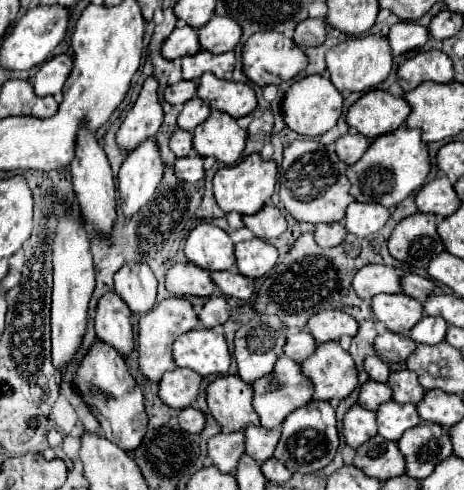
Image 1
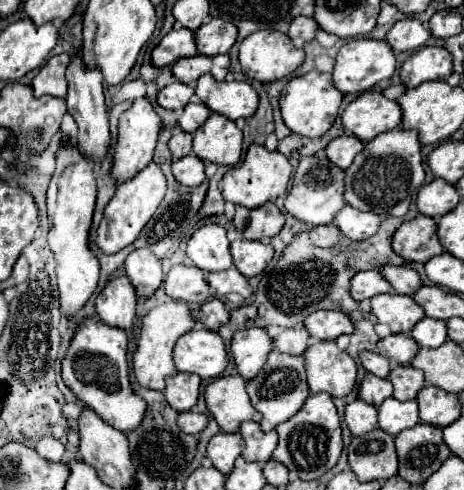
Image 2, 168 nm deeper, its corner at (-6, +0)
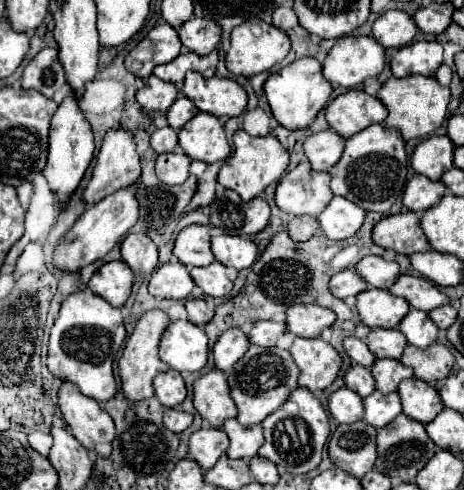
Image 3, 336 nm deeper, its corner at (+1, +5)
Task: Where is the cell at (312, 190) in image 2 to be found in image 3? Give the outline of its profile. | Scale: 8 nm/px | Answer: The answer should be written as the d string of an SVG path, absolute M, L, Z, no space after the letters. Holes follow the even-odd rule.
M301 161L293 171L285 173L275 189L275 203L287 215L317 217L333 199L329 189L331 175L313 171L309 161Z

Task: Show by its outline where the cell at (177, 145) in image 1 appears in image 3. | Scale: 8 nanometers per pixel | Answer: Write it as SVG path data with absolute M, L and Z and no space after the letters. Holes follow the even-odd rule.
M171 127L157 129L157 131L151 135L151 147L153 147L157 153L171 153L171 151L175 151L175 149L177 149L177 143L179 143L177 131L171 129Z

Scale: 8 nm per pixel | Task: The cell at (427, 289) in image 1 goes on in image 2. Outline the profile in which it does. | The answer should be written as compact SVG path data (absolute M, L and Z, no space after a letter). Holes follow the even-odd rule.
M382 266L382 276L388 280L388 284L396 290L396 294L408 294L412 296L420 286L420 276L416 270L406 268L406 266Z

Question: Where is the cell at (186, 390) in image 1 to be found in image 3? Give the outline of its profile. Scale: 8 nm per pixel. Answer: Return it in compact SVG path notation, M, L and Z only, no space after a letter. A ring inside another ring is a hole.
M165 371L159 373L153 379L153 387L155 387L155 397L165 405L165 407L177 407L179 403L183 403L187 389L185 389L185 381L181 377L181 373L177 371Z

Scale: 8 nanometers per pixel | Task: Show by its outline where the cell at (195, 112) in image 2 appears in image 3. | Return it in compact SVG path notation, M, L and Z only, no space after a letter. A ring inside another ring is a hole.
M179 97L167 111L167 121L173 129L181 129L193 115L197 115L199 109L193 105L191 99L187 97Z

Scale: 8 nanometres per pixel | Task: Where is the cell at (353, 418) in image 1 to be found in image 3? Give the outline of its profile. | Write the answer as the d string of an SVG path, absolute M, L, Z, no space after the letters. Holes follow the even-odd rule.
M343 387L339 391L335 391L331 397L329 397L329 413L331 417L337 421L337 423L357 423L357 421L363 421L363 401L357 393L353 393L351 389Z

